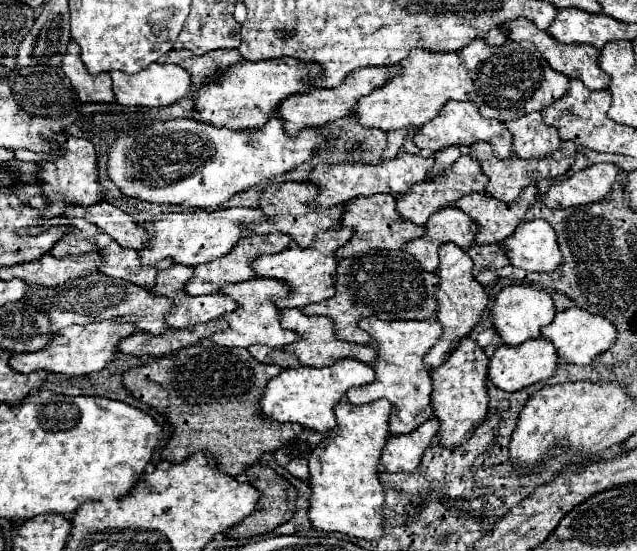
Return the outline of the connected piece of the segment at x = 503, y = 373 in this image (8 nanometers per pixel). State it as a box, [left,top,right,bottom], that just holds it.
[487,337,557,393]

